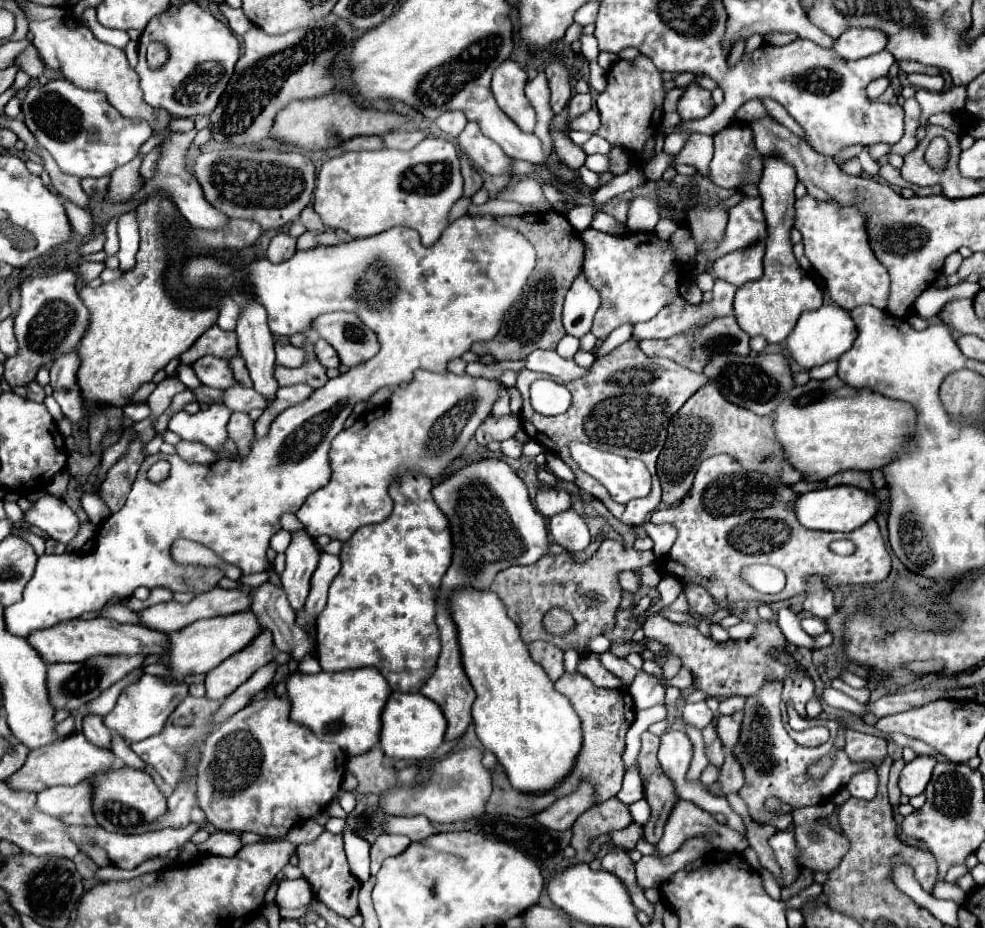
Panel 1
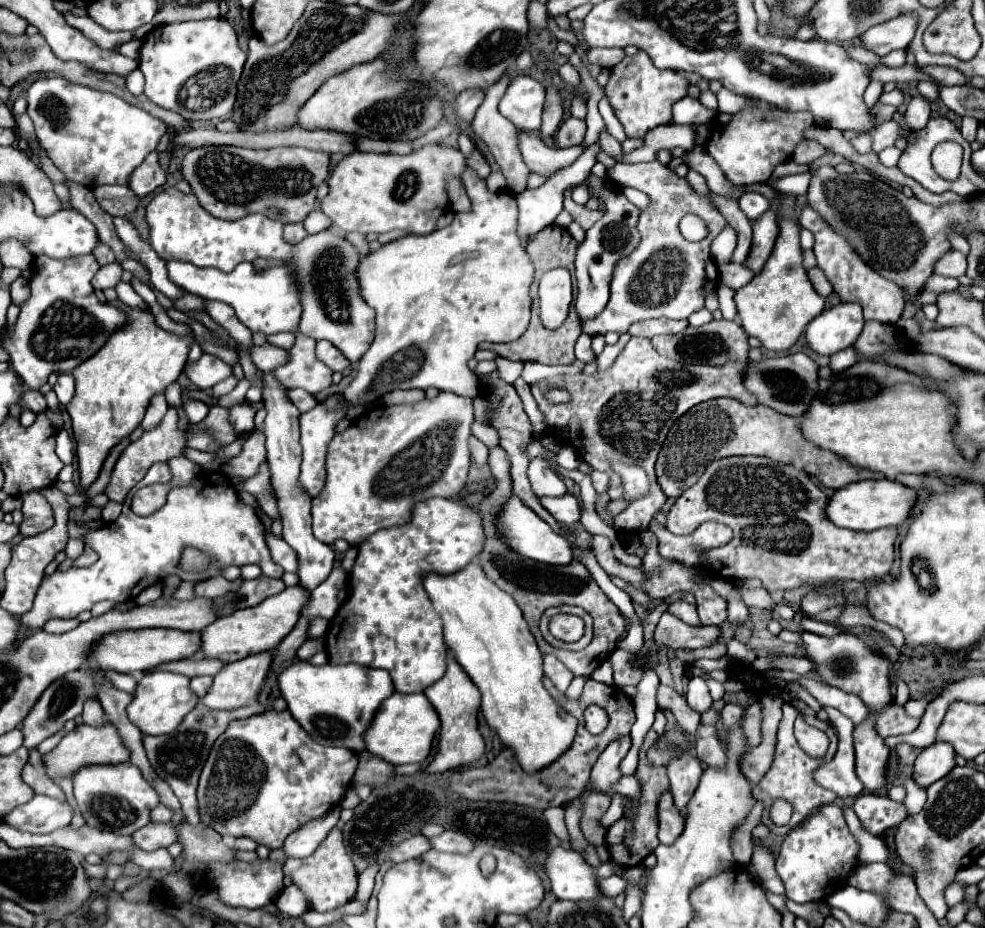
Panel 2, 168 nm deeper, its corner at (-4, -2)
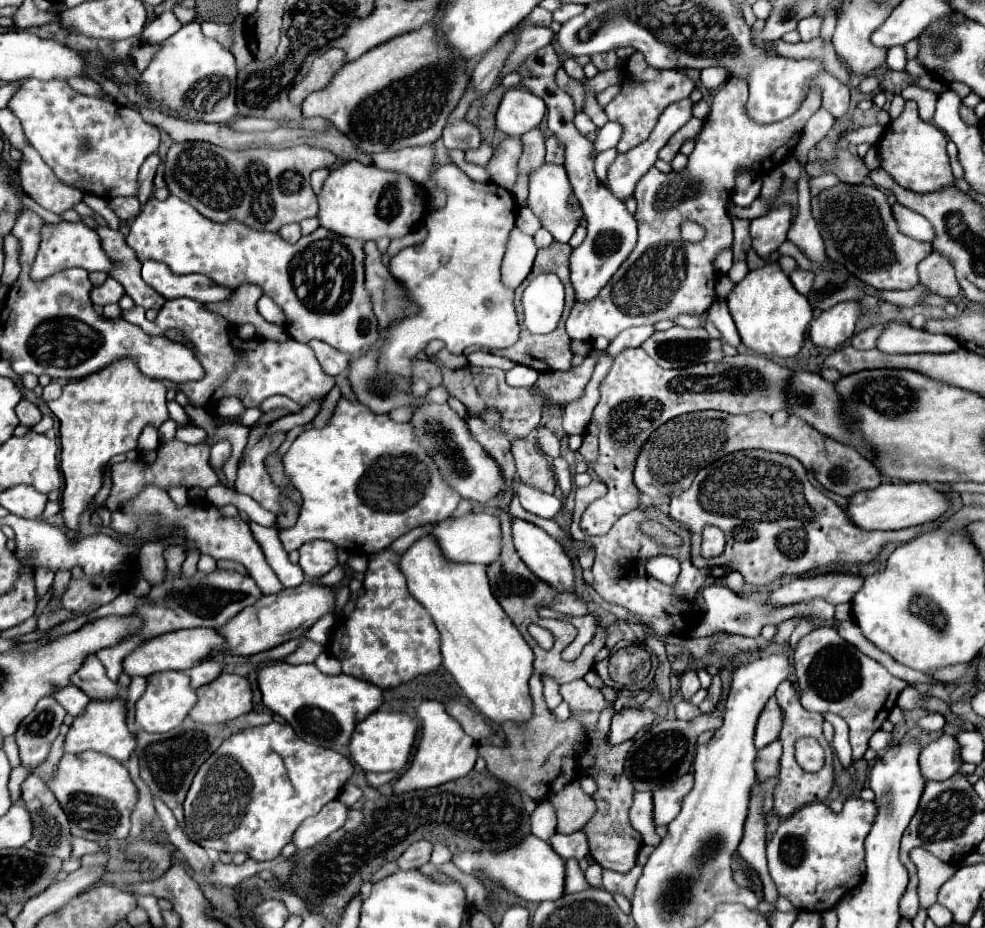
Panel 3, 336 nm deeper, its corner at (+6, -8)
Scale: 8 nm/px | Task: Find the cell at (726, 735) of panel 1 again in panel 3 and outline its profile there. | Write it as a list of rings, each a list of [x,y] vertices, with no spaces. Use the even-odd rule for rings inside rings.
[[[771,697],[757,721],[757,729],[755,729],[755,747],[763,749],[765,745],[773,743],[779,737],[781,731],[781,723],[783,723],[783,715],[781,715],[781,707],[775,701],[775,697]]]

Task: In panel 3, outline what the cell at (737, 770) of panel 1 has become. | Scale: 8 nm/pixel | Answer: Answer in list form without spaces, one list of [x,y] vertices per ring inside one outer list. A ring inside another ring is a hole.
[[[773,741],[767,747],[757,751],[757,759],[755,759],[755,771],[757,771],[757,779],[765,781],[769,777],[777,775],[777,767],[779,767],[779,759],[781,759],[781,741]]]

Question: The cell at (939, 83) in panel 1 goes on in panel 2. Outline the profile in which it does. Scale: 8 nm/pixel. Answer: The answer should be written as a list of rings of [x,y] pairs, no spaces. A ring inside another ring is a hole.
[[[921,81],[917,85],[917,91],[919,91],[919,95],[923,95],[929,101],[935,101],[939,97],[939,87],[935,81]]]

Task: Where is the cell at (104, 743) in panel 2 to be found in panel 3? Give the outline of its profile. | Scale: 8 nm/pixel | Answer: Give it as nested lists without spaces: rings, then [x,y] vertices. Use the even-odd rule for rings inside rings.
[[[117,699],[117,703],[89,703],[85,707],[85,713],[75,717],[73,725],[69,727],[67,739],[65,739],[65,751],[67,753],[83,753],[83,751],[99,751],[105,755],[111,755],[117,761],[127,761],[137,747],[135,735],[129,733],[127,727],[127,709],[125,699]]]

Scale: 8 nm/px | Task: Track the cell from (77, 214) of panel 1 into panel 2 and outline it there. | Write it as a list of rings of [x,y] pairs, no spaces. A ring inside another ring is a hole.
[[[97,243],[97,247],[93,249],[93,255],[101,265],[107,265],[107,263],[115,261],[115,253],[111,251],[109,245],[103,245],[103,243]]]

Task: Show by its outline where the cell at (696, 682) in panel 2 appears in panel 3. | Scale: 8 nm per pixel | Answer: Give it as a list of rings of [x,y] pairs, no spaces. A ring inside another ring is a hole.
[[[689,669],[685,675],[683,675],[683,679],[681,679],[681,693],[683,693],[683,697],[685,699],[689,699],[693,693],[697,693],[699,691],[699,679],[697,679],[697,671],[695,669]]]

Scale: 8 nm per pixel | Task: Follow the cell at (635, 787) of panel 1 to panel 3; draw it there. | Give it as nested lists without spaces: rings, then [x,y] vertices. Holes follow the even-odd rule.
[[[555,833],[551,839],[549,839],[553,851],[557,851],[557,855],[561,859],[581,859],[589,855],[589,845],[587,845],[587,837],[583,833],[573,833],[573,835],[561,835],[561,833]]]

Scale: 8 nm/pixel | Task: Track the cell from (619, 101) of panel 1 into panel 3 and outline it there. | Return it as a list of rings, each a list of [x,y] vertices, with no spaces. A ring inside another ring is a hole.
[[[635,51],[629,59],[627,59],[627,75],[635,77],[639,83],[635,85],[623,85],[621,93],[605,107],[605,113],[609,117],[609,121],[617,121],[623,125],[623,137],[617,143],[617,151],[625,153],[633,147],[637,147],[639,143],[643,143],[649,133],[653,131],[659,115],[663,113],[663,109],[679,99],[685,99],[691,95],[691,91],[695,89],[695,83],[687,77],[687,73],[683,69],[665,69],[665,71],[657,71],[655,67],[649,67],[645,63],[645,57],[639,55],[639,51]]]

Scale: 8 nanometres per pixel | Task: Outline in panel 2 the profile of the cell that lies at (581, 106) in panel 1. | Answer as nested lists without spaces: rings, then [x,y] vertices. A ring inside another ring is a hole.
[[[577,117],[565,119],[557,131],[557,145],[559,147],[579,145],[585,137],[585,129],[587,129],[587,125],[583,119],[577,119]]]

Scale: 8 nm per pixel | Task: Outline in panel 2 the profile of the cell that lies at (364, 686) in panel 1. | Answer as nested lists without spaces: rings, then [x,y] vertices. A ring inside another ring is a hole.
[[[297,661],[279,675],[279,689],[295,721],[321,745],[341,745],[355,753],[363,751],[363,729],[371,723],[375,709],[395,689],[385,669],[369,669],[353,663],[315,667]]]

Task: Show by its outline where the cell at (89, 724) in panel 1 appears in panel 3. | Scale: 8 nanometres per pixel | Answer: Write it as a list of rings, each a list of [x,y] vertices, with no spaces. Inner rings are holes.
[[[65,685],[65,687],[55,687],[53,697],[65,707],[65,711],[73,717],[81,715],[89,703],[89,699],[85,699],[83,691],[77,691],[77,687],[73,685]]]

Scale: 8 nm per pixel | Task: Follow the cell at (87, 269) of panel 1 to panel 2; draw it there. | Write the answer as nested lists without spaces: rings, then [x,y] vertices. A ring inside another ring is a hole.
[[[109,263],[109,265],[103,265],[95,277],[93,277],[93,287],[95,289],[107,289],[107,287],[115,287],[121,279],[121,267],[119,263]]]

